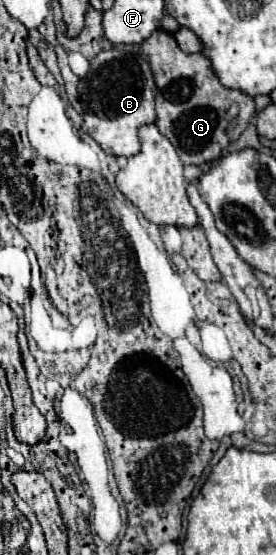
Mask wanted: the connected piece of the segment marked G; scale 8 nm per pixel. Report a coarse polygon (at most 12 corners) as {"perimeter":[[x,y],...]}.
{"perimeter":[[166,30],[142,54],[158,130],[184,166],[220,158],[256,116]]}

